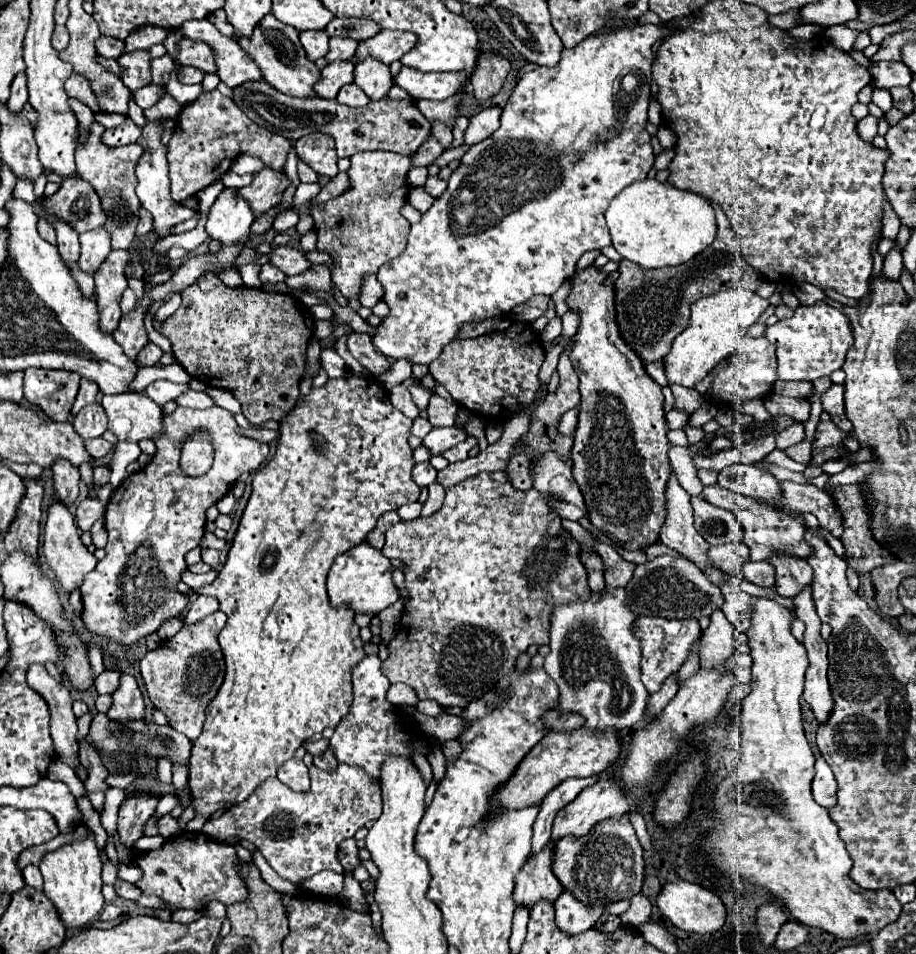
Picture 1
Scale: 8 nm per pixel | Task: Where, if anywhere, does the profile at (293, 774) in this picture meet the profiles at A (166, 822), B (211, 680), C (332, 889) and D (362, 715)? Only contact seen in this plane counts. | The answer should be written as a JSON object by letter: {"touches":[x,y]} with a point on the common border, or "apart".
{"A":"apart","B":"apart","C":"apart","D":"apart"}

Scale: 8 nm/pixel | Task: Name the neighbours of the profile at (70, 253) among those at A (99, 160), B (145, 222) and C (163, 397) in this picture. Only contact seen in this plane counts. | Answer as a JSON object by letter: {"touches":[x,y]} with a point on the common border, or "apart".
{"A":"apart","B":"apart","C":"apart"}

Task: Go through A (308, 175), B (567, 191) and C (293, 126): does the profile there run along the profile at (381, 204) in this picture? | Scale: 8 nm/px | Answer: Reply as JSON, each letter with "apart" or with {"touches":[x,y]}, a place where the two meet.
{"A":"apart","B":{"touches":[398,254]},"C":{"touches":[381,150]}}

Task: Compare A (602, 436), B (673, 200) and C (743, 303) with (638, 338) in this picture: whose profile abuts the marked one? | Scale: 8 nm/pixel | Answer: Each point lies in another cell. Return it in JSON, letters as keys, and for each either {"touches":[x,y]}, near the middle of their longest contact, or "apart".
{"A":{"touches":[619,328]},"B":{"touches":[684,262]},"C":{"touches":[697,300]}}

